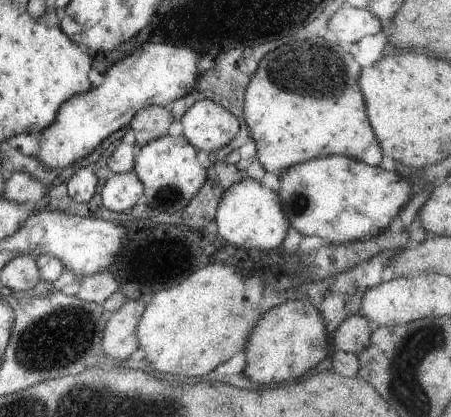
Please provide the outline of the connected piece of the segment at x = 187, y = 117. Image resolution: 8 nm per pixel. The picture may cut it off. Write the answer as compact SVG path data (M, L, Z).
M199 100L182 115L183 137L197 148L214 152L230 144L240 130L240 120L220 103Z

